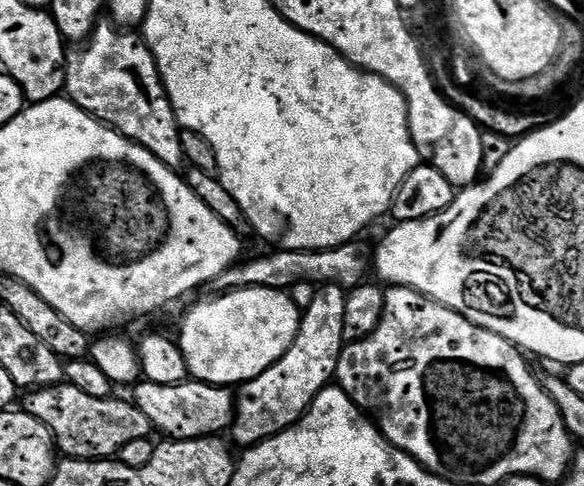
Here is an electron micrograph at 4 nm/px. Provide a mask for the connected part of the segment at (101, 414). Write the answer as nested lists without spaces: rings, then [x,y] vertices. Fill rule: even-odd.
[[[66,384],[36,389],[25,403],[27,413],[50,428],[58,449],[69,458],[98,458],[111,460],[125,444],[151,438],[153,427],[149,416],[135,406],[134,401],[122,402],[118,396],[98,398],[81,392],[81,388]]]

